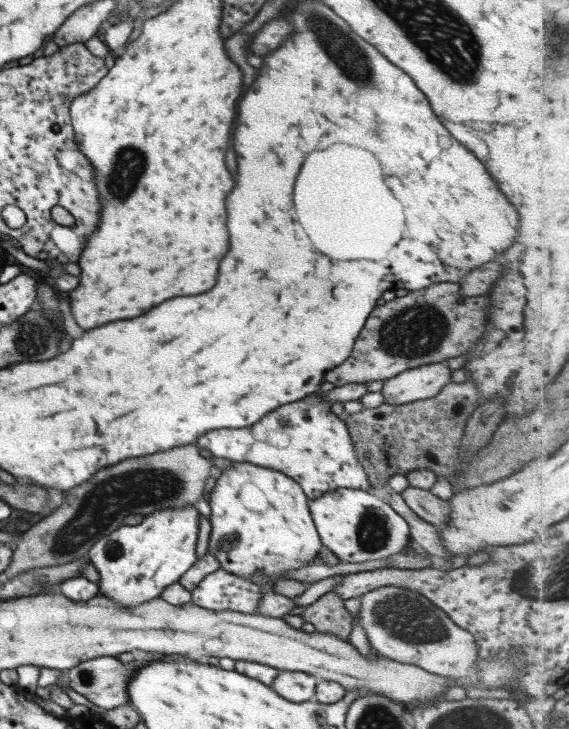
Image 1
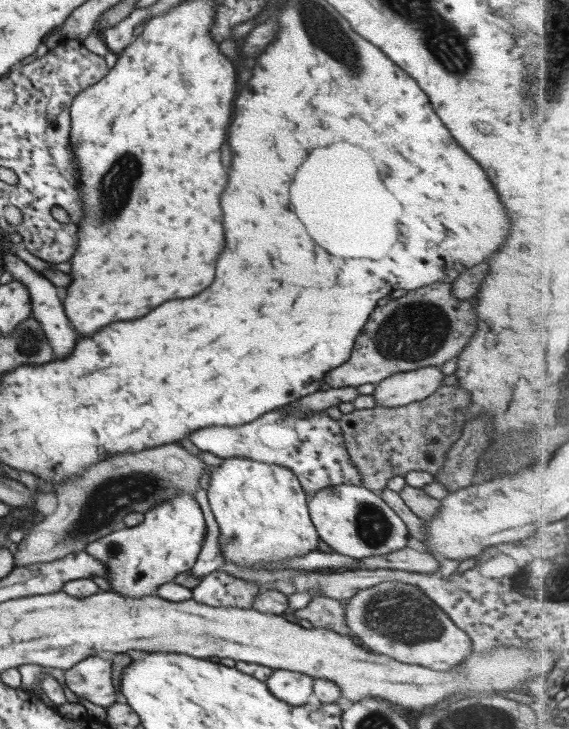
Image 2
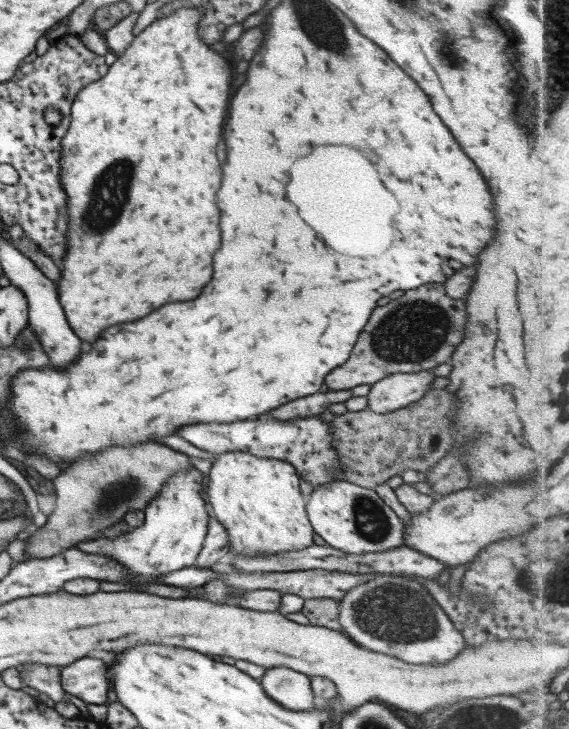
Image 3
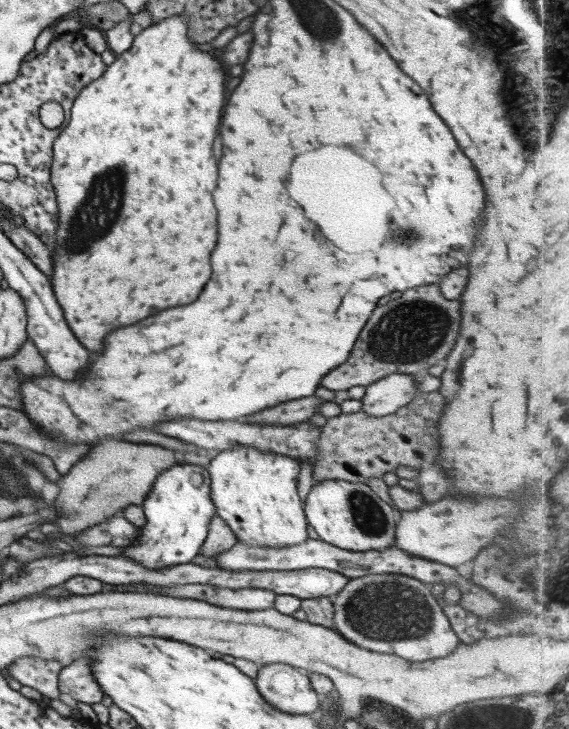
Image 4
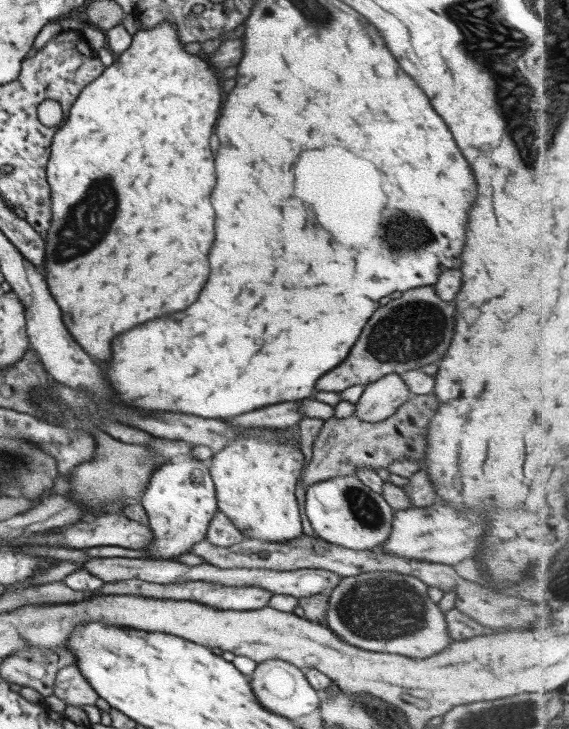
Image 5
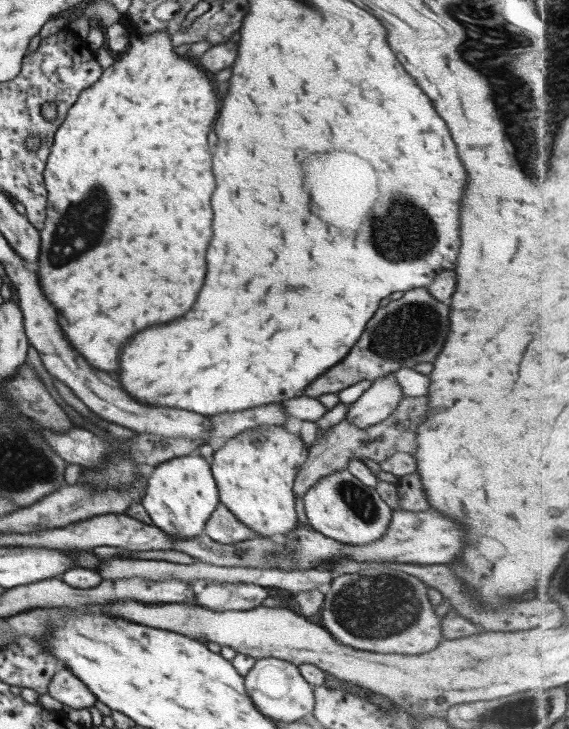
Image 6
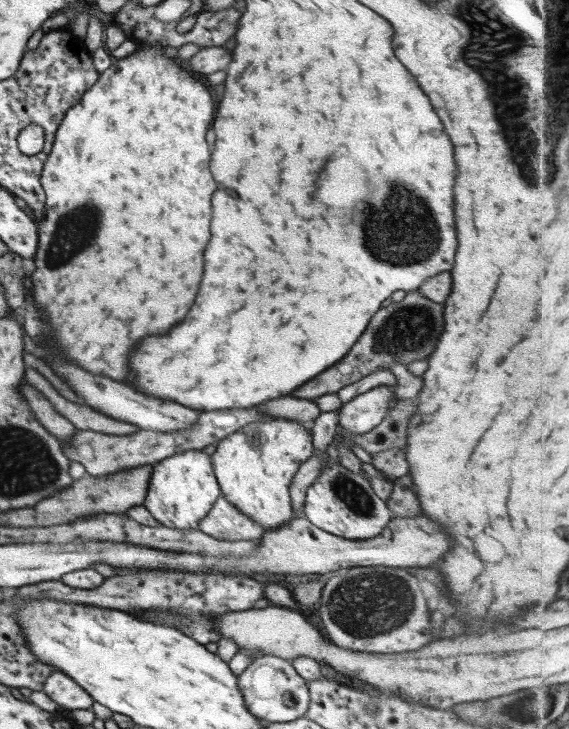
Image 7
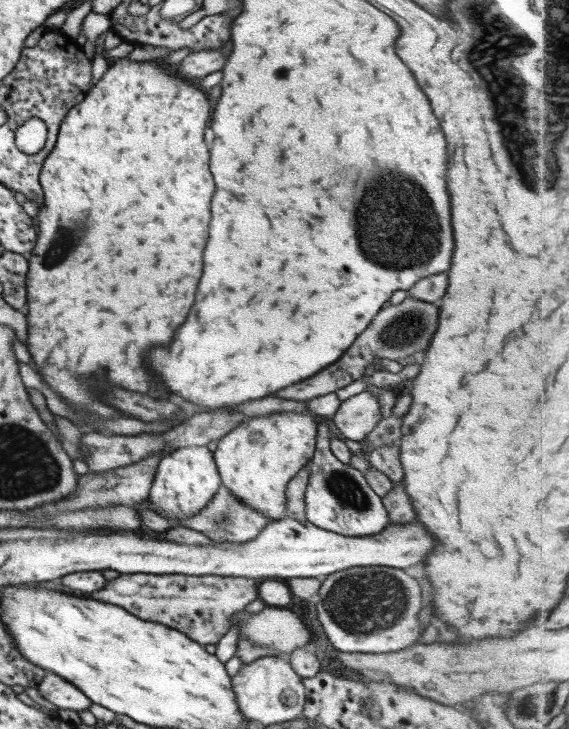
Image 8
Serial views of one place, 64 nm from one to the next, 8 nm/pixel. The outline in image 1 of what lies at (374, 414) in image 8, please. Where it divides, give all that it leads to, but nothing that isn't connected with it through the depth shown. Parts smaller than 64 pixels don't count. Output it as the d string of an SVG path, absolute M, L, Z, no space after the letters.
M446 362L416 367L383 381L379 390L383 403L401 405L435 396L449 383Z

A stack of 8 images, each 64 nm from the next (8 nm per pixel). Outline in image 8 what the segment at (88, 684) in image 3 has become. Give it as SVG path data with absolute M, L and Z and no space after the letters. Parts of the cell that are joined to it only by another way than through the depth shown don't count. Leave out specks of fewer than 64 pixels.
M47 672L43 676L36 689L49 704L56 706L58 711L81 711L91 704L89 698L85 694L81 694L77 688L73 688L69 681L63 680L61 676L55 676L51 672Z

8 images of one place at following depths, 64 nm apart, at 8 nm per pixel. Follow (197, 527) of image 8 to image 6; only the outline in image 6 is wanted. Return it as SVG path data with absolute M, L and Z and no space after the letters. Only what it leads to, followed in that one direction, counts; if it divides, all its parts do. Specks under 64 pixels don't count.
M218 502L217 506L203 527L203 534L217 543L229 544L242 540L253 539L259 536L253 529L244 525L223 505Z

